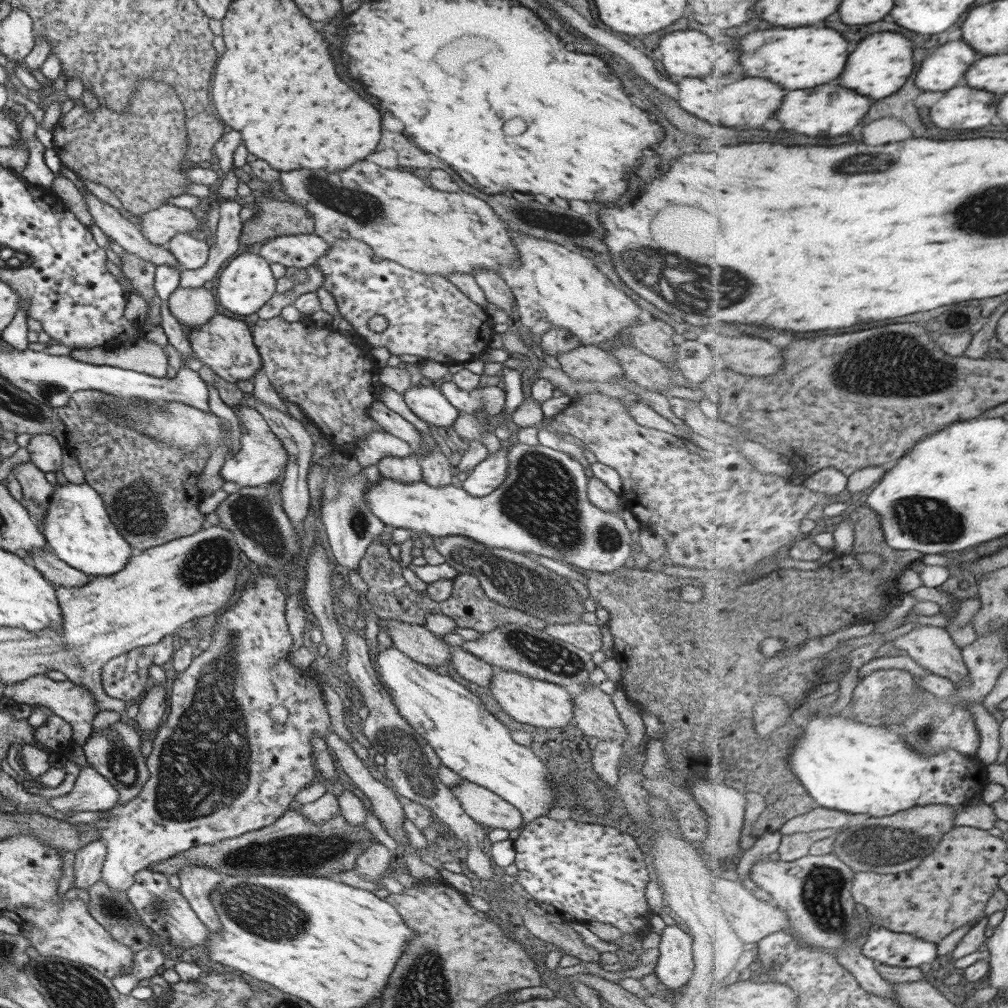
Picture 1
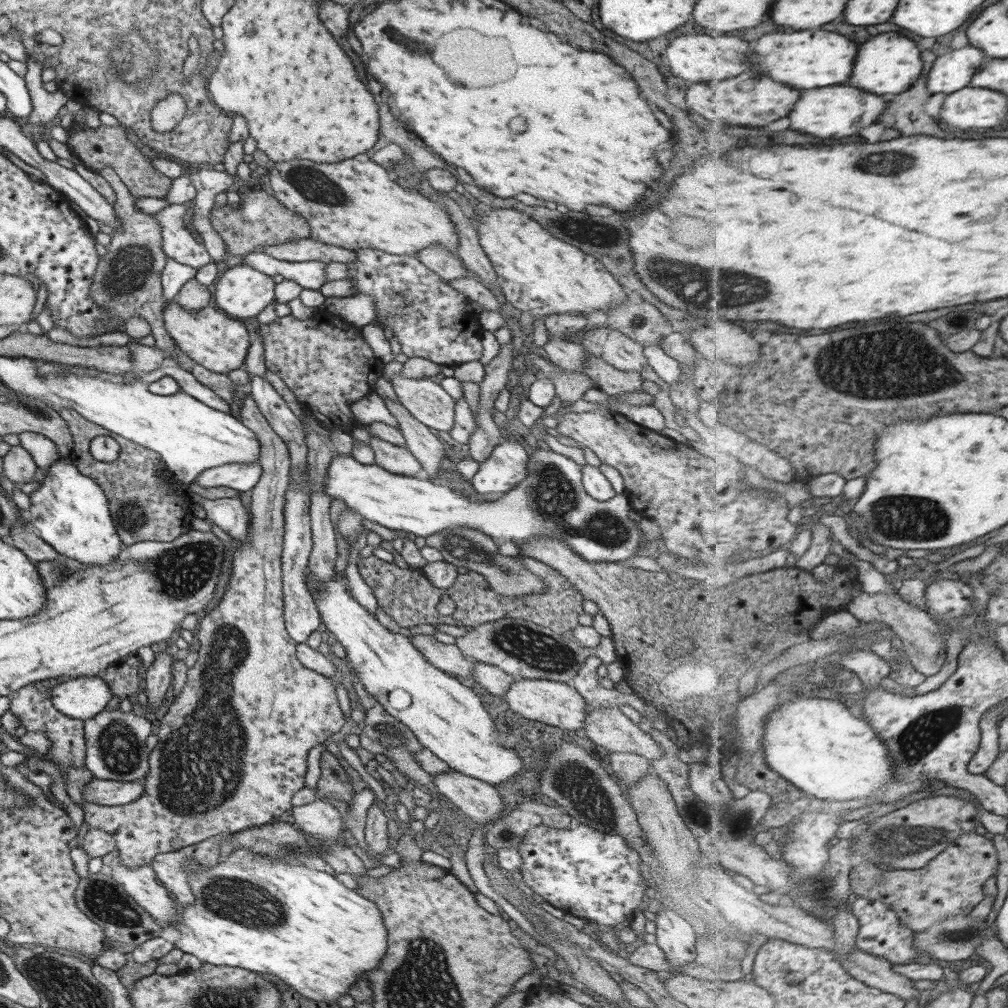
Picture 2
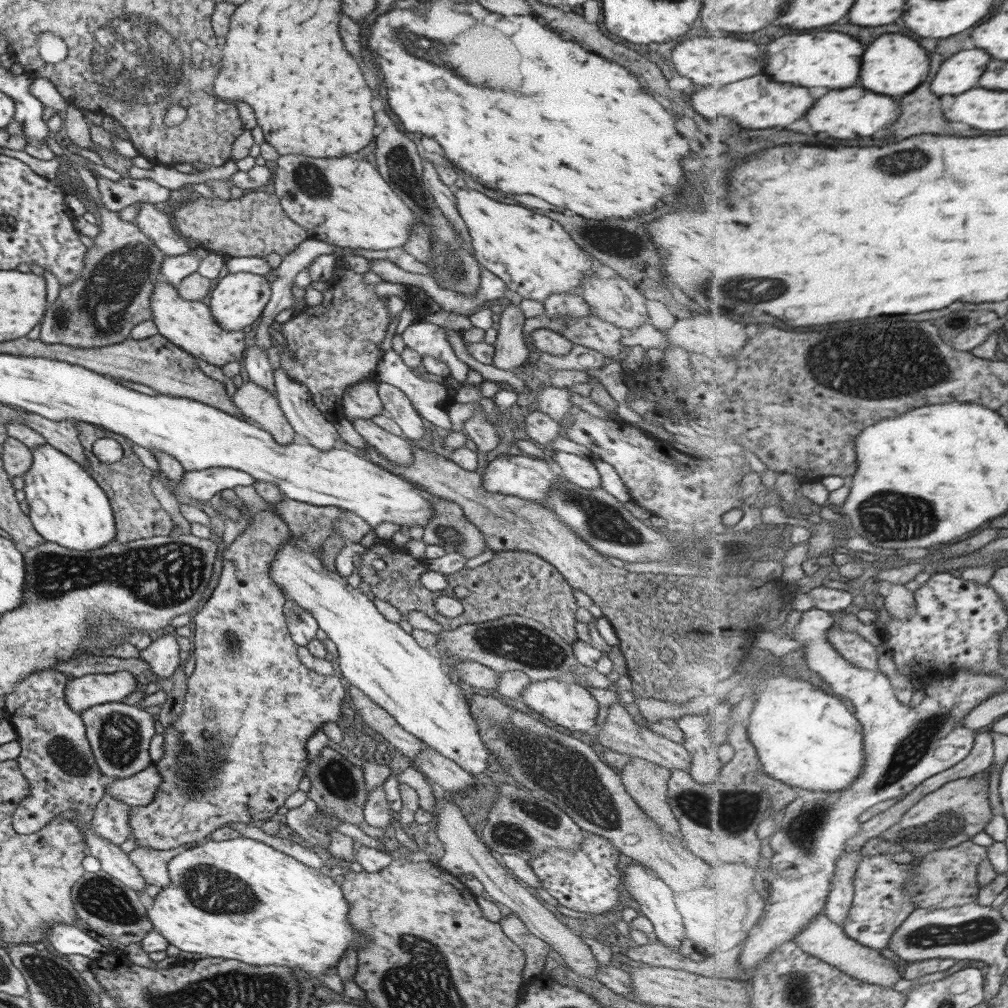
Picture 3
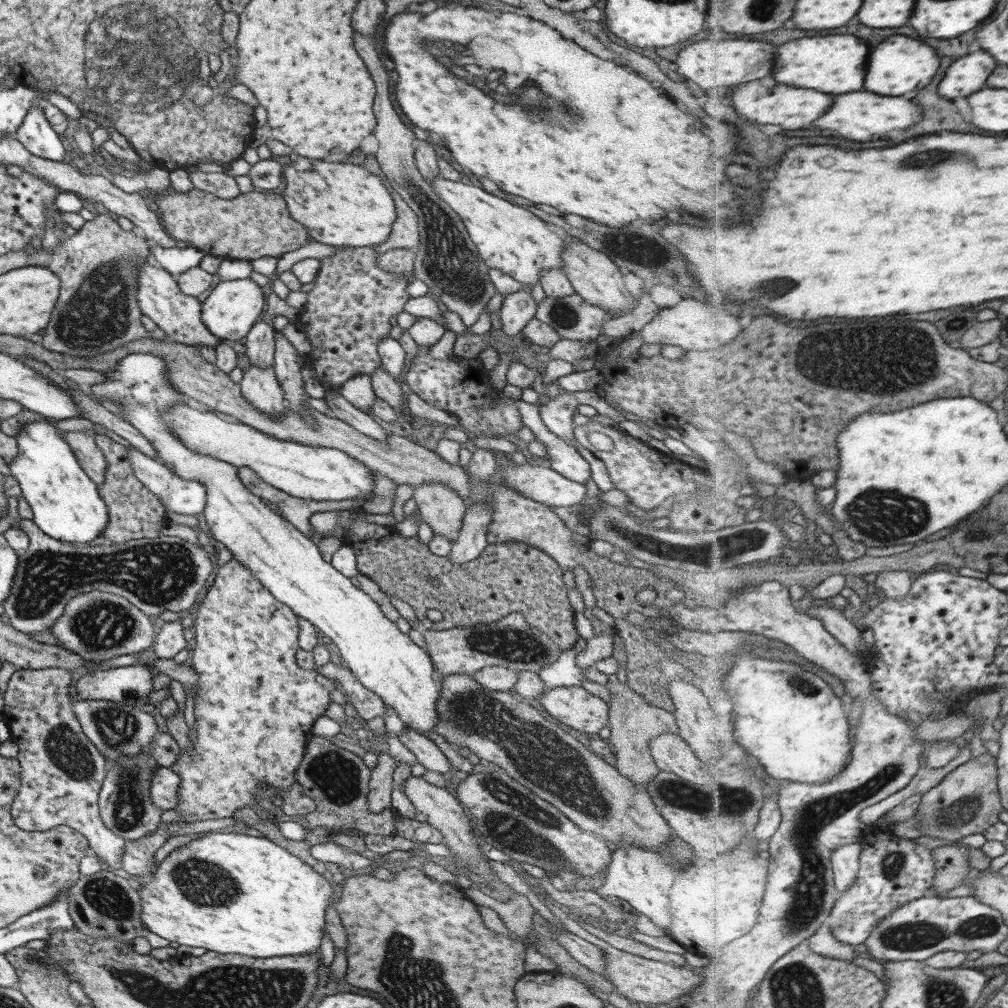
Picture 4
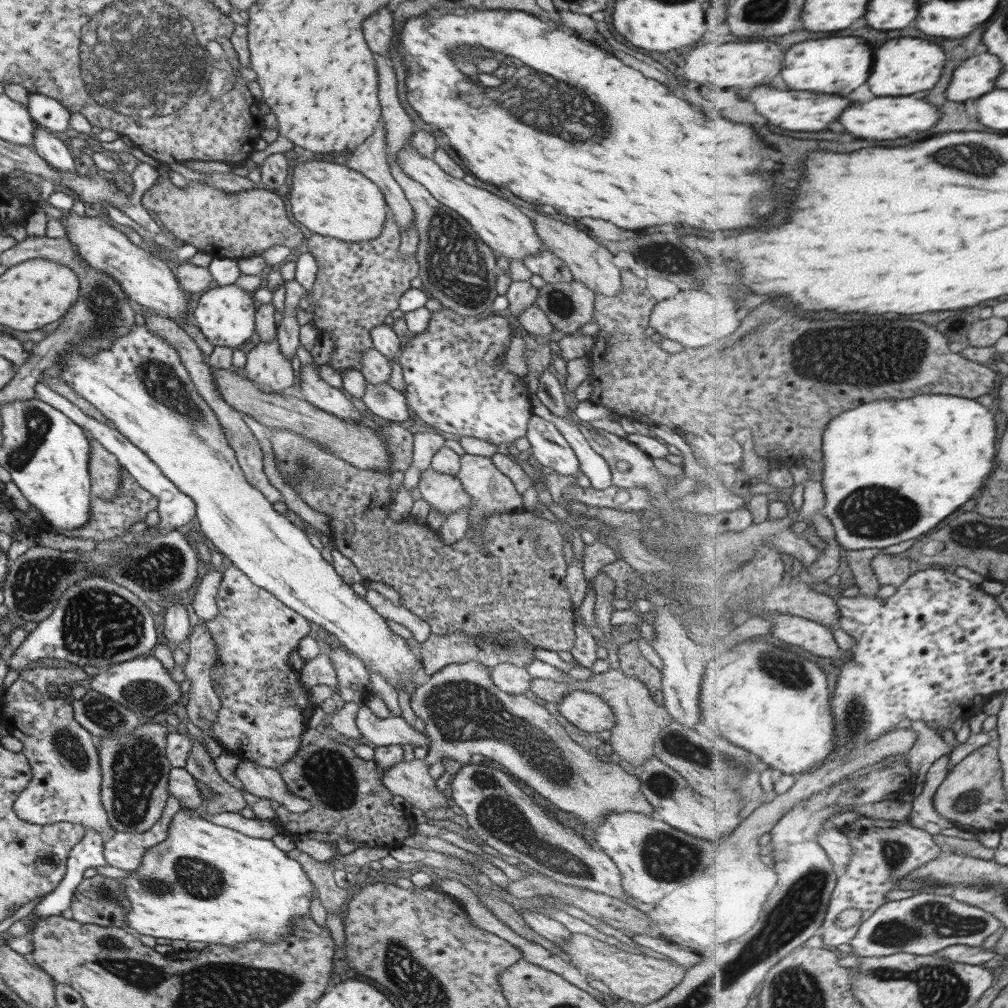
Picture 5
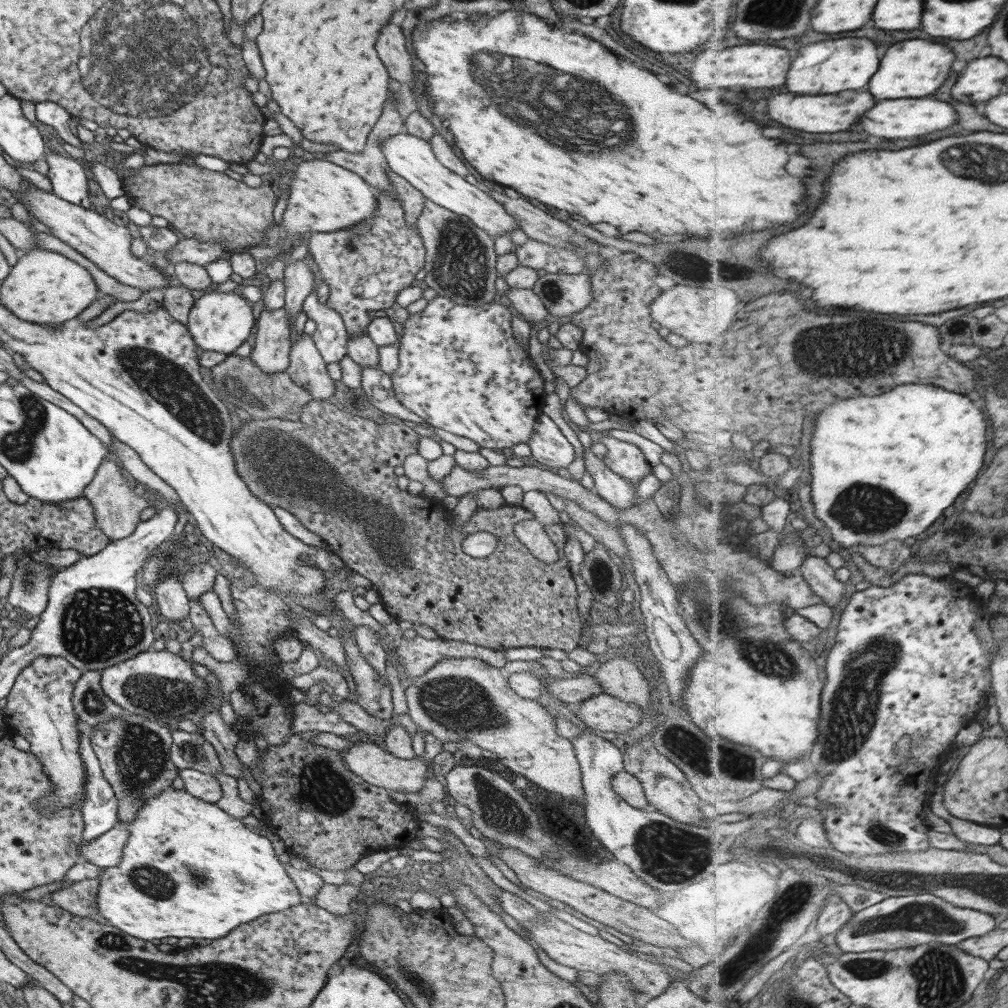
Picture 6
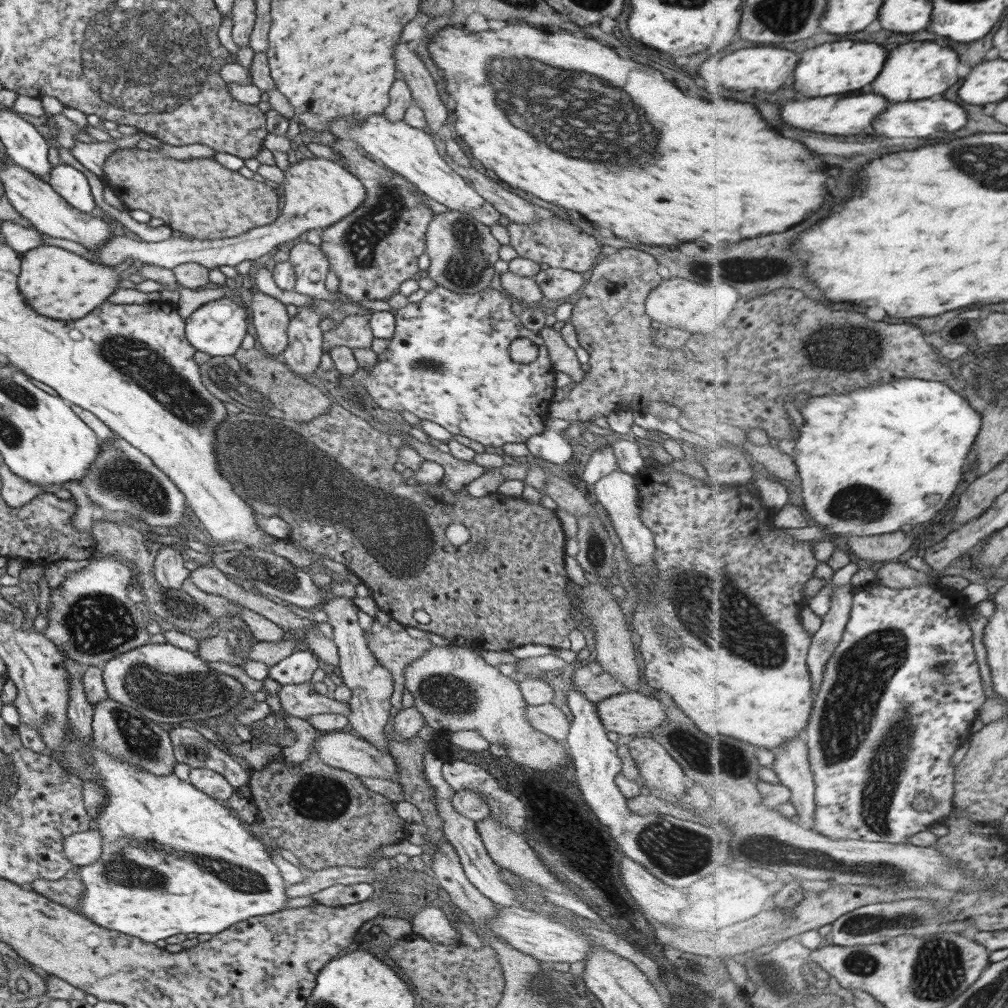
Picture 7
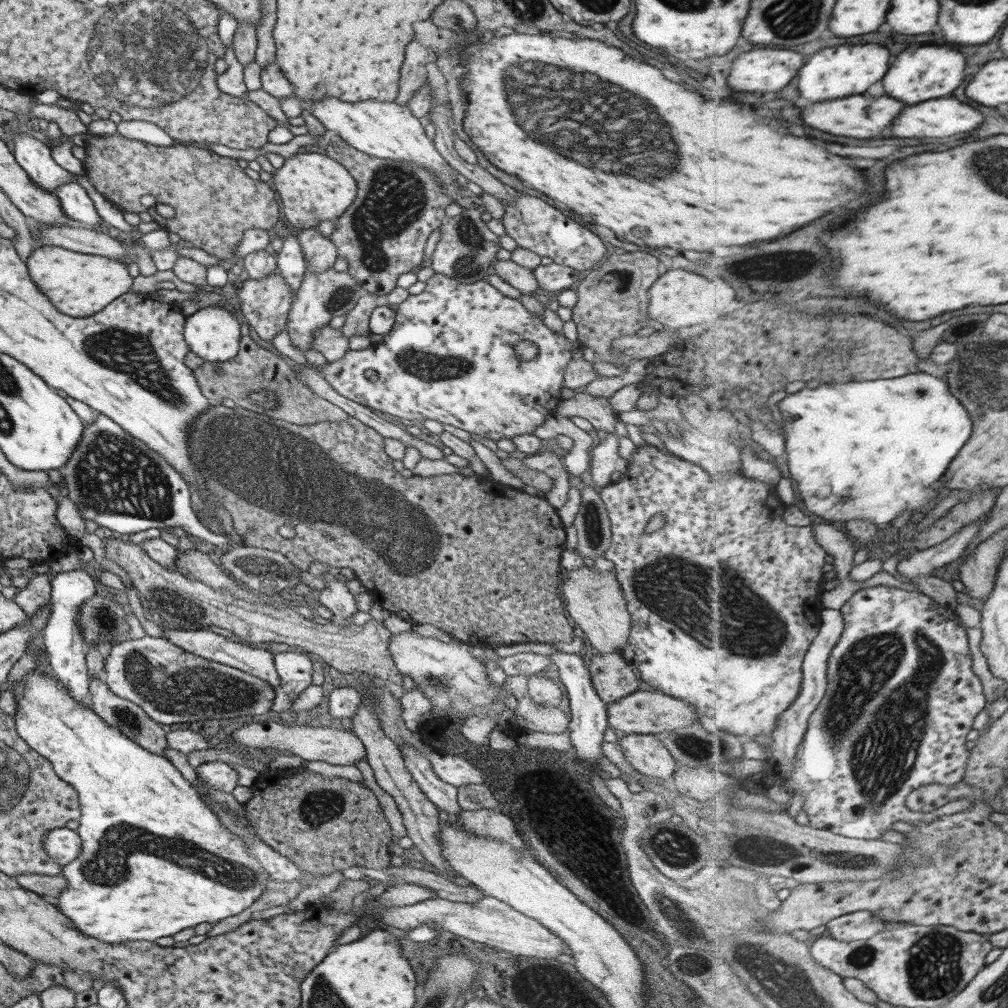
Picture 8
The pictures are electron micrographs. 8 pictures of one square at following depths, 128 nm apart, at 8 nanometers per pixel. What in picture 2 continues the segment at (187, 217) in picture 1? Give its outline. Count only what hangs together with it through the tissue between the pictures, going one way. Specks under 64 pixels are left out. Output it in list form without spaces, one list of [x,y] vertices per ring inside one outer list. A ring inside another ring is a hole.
[[[106,167],[95,171],[102,175],[115,190],[117,199],[113,207],[121,229],[114,230],[110,244],[106,247],[108,250],[106,256],[100,257],[98,261],[92,277],[89,298],[98,306],[107,307],[107,312],[111,316],[107,322],[109,332],[113,332],[115,328],[124,330],[126,321],[133,316],[143,318],[151,326],[155,346],[162,350],[166,357],[172,358],[180,368],[190,371],[195,362],[177,347],[174,339],[164,328],[163,306],[166,300],[163,296],[161,276],[167,257],[162,248],[160,225],[153,214],[148,215],[136,209],[134,198],[128,194],[127,186],[112,168]]]

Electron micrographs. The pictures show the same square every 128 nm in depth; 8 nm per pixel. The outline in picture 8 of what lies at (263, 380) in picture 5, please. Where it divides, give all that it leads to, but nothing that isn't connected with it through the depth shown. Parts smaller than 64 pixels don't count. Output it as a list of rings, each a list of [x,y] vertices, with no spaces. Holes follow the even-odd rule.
[[[278,267],[266,278],[246,279],[238,293],[239,305],[248,324],[260,338],[270,342],[280,330],[286,328],[293,297],[293,290]]]

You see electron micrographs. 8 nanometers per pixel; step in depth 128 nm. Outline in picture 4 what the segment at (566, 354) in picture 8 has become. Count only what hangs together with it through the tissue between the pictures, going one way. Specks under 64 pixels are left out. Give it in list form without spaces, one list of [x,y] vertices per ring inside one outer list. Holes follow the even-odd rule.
[[[430,347],[420,348],[410,359],[407,359],[403,384],[412,393],[418,394],[430,406],[454,414],[458,418],[458,427],[470,432],[484,434],[516,434],[522,427],[520,411],[517,406],[501,404],[495,399],[495,391],[490,386],[488,370],[482,367],[478,358],[461,361],[456,355],[434,359]]]

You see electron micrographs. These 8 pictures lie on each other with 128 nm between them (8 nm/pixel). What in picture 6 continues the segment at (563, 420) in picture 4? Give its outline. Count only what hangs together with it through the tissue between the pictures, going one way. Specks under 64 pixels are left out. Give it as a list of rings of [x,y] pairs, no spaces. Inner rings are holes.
[[[591,450],[583,452],[586,472],[594,478],[594,491],[614,509],[625,512],[632,507],[636,485],[620,478]]]

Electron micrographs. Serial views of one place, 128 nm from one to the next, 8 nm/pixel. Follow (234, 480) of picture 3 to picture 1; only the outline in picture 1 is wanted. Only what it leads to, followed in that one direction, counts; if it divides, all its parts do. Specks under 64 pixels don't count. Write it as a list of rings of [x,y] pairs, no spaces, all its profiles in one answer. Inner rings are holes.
[[[238,405],[242,412],[242,426],[248,430],[246,436],[240,440],[241,447],[238,453],[227,457],[218,469],[218,476],[224,482],[234,482],[240,488],[258,487],[270,484],[280,479],[286,466],[288,466],[288,453],[279,441],[279,438],[271,431],[264,417],[253,407]]]

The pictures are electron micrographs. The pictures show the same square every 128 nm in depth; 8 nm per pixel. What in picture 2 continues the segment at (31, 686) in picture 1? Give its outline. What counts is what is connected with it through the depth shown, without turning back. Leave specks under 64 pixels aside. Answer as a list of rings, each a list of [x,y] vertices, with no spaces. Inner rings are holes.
[[[102,674],[57,683],[47,691],[53,705],[62,714],[81,721],[102,712],[113,697],[112,689],[102,678]]]

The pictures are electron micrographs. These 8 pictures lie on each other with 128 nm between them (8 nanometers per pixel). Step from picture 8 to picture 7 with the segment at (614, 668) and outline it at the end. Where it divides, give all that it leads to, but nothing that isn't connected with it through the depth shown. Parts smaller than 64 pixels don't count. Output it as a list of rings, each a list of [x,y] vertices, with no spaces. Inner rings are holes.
[[[591,660],[588,665],[571,673],[572,687],[583,692],[585,698],[593,703],[625,692],[625,684],[608,672],[598,661]]]

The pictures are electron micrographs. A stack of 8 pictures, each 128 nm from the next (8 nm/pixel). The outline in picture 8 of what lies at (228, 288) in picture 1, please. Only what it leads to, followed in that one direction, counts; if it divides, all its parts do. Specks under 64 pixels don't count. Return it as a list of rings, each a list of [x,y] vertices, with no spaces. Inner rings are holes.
[[[218,305],[187,316],[183,335],[190,350],[206,362],[226,362],[239,353],[240,323]]]

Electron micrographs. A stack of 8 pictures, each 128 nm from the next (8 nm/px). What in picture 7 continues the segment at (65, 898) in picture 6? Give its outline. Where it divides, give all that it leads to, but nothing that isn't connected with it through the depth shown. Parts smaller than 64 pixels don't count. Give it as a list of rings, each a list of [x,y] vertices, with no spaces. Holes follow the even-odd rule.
[[[66,877],[55,881],[35,880],[31,885],[37,893],[48,900],[74,910],[79,907],[79,900],[85,889],[85,884],[79,878]]]

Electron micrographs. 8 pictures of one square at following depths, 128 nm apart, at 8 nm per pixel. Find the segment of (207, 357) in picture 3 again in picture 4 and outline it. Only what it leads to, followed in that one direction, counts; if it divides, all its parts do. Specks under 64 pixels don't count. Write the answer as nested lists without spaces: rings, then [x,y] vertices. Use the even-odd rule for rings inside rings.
[[[146,261],[137,270],[137,280],[137,301],[141,312],[151,318],[170,341],[196,347],[209,346],[214,350],[220,343],[224,343],[225,340],[214,336],[202,322],[200,300],[184,294],[179,289],[177,279],[167,270],[153,261]]]

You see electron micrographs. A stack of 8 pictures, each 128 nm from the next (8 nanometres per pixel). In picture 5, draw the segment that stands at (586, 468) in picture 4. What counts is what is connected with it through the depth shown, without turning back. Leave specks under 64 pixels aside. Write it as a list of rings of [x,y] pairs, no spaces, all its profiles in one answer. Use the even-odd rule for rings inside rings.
[[[532,415],[530,417],[527,430],[528,438],[532,442],[530,451],[532,457],[537,461],[538,466],[546,466],[556,471],[558,475],[572,476],[573,478],[579,478],[580,462],[575,456],[573,448],[566,442],[566,454],[562,454],[562,442],[564,438],[560,436],[560,444],[543,441],[542,434],[546,431],[544,420],[542,417]],[[562,455],[566,455],[566,460],[559,460]]]

